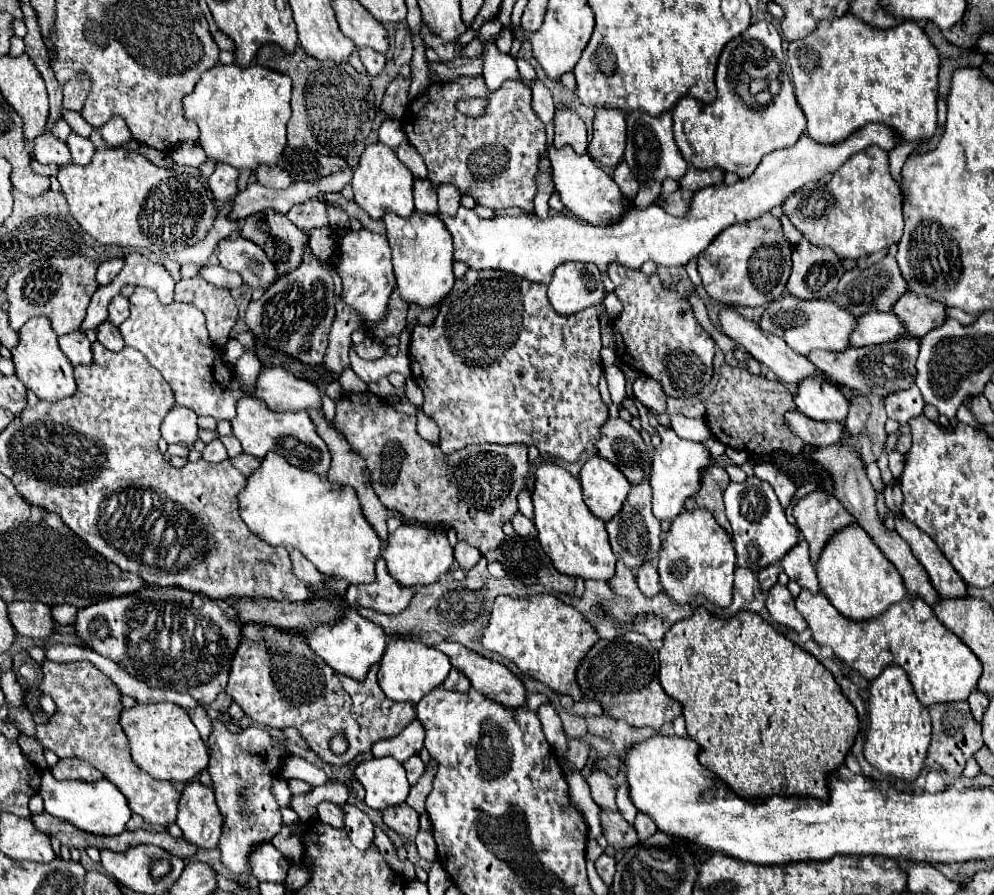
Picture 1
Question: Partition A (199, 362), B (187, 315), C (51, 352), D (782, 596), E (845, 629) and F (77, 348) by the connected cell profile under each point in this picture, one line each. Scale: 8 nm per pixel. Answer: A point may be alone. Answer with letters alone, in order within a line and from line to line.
A B
C
D
E
F

